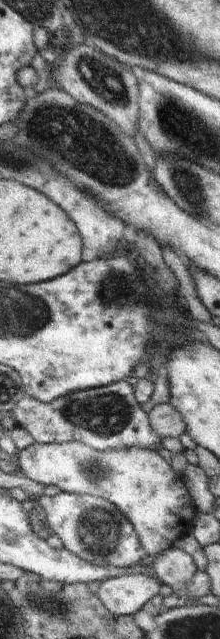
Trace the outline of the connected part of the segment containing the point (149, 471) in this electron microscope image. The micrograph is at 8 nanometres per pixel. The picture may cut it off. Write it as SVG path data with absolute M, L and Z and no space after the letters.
M34 442L20 451L17 458L19 470L35 483L52 485L65 493L92 495L110 501L133 525L146 555L157 555L173 547L177 538L190 532L193 517L198 512L183 476L176 473L157 450L127 447L127 449L99 451L79 442L50 444Z

